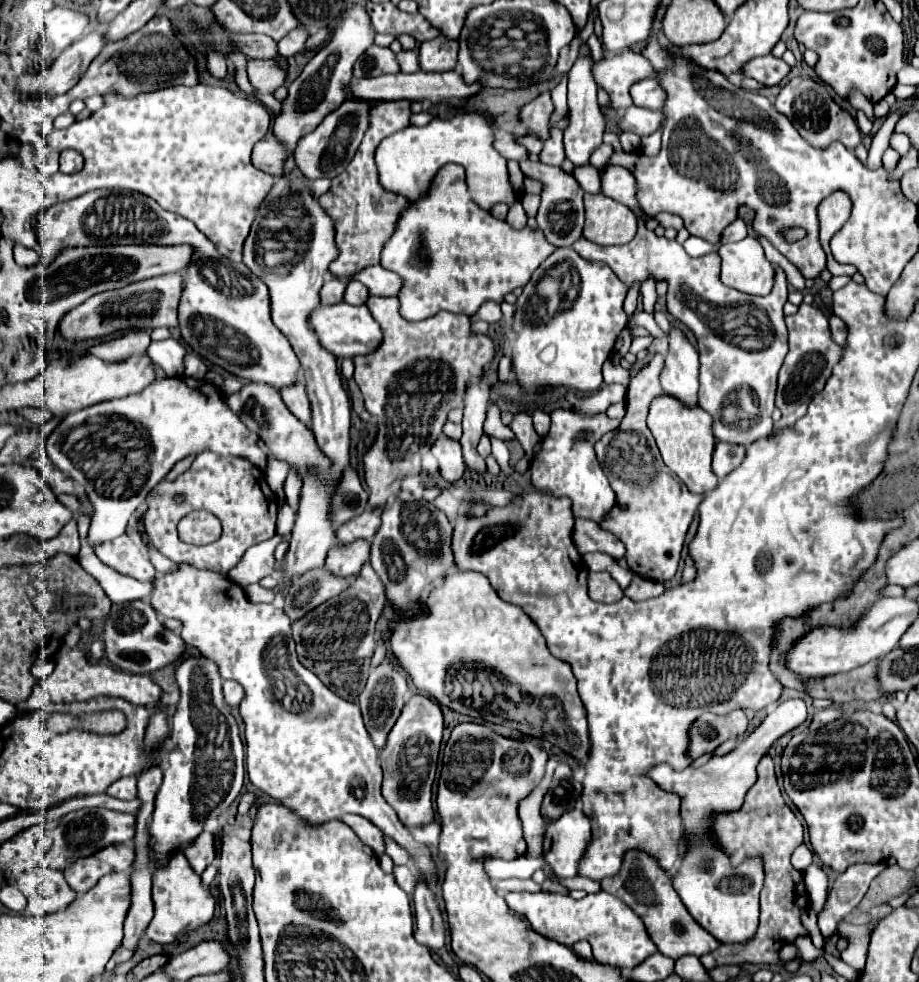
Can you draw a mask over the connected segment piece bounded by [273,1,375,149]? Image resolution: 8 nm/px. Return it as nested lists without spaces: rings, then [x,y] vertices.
[[[365,1],[341,13],[341,23],[335,27],[331,39],[309,59],[301,75],[291,83],[289,97],[281,103],[283,113],[275,117],[275,125],[273,125],[273,133],[279,141],[283,141],[289,149],[293,149],[295,141],[303,137],[303,133],[315,129],[315,125],[319,125],[319,121],[323,121],[327,113],[335,111],[347,99],[345,87],[349,85],[353,63],[367,47],[373,45],[373,39],[375,39],[375,29],[365,9]]]

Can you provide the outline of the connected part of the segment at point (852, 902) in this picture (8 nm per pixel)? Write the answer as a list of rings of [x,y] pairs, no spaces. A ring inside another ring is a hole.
[[[855,863],[845,873],[837,877],[829,891],[829,899],[825,903],[823,913],[819,915],[819,931],[827,939],[835,933],[837,923],[851,913],[863,895],[869,889],[869,883],[887,867],[887,863]]]

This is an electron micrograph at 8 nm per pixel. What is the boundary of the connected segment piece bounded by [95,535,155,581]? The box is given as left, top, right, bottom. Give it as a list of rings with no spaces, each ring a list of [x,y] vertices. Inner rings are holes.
[[[129,535],[117,537],[107,545],[95,547],[95,553],[105,565],[109,565],[121,575],[129,575],[139,581],[151,581],[155,577],[151,561],[145,557],[139,543]]]

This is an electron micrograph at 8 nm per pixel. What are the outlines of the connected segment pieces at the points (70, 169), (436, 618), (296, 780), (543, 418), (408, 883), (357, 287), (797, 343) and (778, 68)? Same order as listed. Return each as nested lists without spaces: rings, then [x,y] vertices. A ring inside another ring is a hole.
[[[65,149],[61,153],[61,173],[77,173],[83,169],[83,155],[75,149]]]
[[[459,571],[447,575],[443,585],[429,593],[425,613],[407,621],[395,617],[389,631],[389,647],[399,667],[411,675],[413,685],[421,693],[463,713],[463,705],[447,697],[447,673],[451,665],[487,665],[487,669],[495,669],[503,681],[511,681],[511,697],[505,693],[501,697],[501,701],[509,705],[509,711],[503,713],[503,725],[533,737],[545,735],[553,745],[571,753],[575,759],[587,759],[587,719],[571,665],[549,653],[535,621],[521,607],[503,601],[481,573]]]
[[[179,565],[179,569],[171,575],[161,575],[155,579],[155,589],[151,593],[151,605],[160,618],[179,619],[183,623],[181,637],[187,645],[197,647],[203,655],[211,657],[221,671],[223,679],[235,679],[245,689],[245,699],[241,701],[241,717],[245,721],[245,737],[247,737],[247,773],[251,783],[281,801],[287,809],[297,813],[299,819],[309,825],[323,825],[331,819],[339,819],[341,815],[355,813],[369,819],[377,825],[387,841],[395,841],[401,845],[419,873],[423,883],[429,887],[437,885],[437,865],[431,857],[427,845],[413,839],[411,831],[397,821],[395,811],[383,801],[381,789],[381,767],[377,749],[367,733],[361,717],[361,709],[355,703],[349,703],[327,689],[315,673],[305,669],[295,653],[295,641],[291,635],[291,621],[283,613],[281,607],[271,603],[251,603],[243,589],[229,581],[225,575],[199,571],[191,565]]]
[[[536,407],[532,413],[533,425],[538,435],[543,438],[547,435],[551,418],[542,408]]]
[[[395,867],[395,879],[397,879],[399,887],[409,893],[409,897],[413,895],[413,891],[415,891],[415,887],[419,883],[419,877],[409,867]]]
[[[349,281],[347,283],[345,295],[343,295],[345,303],[363,305],[367,301],[367,297],[369,297],[369,293],[367,293],[367,287],[363,287],[363,283],[359,283],[359,281]]]
[[[801,303],[795,315],[785,317],[785,323],[789,329],[789,353],[779,371],[779,389],[775,405],[781,409],[783,417],[779,421],[781,425],[773,427],[775,431],[793,427],[797,419],[801,419],[807,413],[809,401],[823,389],[825,381],[831,377],[831,369],[839,363],[839,357],[843,353],[843,347],[833,341],[829,319],[821,309]]]
[[[773,55],[755,57],[743,65],[743,75],[753,77],[763,85],[777,85],[783,81],[783,77],[789,73],[789,65],[783,59],[777,59]]]

